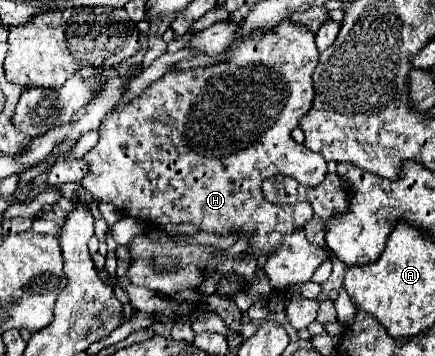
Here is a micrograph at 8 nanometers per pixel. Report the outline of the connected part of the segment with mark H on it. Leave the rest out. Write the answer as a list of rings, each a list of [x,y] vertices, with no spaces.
[[[283,20],[281,24],[269,28],[269,30],[257,30],[249,36],[241,36],[237,38],[231,48],[229,48],[231,56],[223,62],[211,64],[211,66],[203,66],[203,68],[195,68],[195,70],[171,70],[167,72],[163,78],[155,80],[149,88],[145,88],[145,92],[141,96],[137,96],[135,100],[123,104],[121,108],[115,108],[113,112],[105,114],[101,126],[99,126],[99,142],[81,158],[87,166],[89,172],[87,176],[81,180],[81,186],[99,202],[111,202],[113,206],[117,206],[117,210],[125,216],[133,216],[143,220],[145,224],[155,224],[155,226],[165,226],[165,224],[183,224],[183,222],[191,222],[197,224],[201,230],[209,232],[209,234],[221,234],[221,236],[229,236],[233,232],[237,232],[239,238],[249,236],[251,244],[247,248],[247,252],[243,256],[253,256],[255,260],[259,256],[269,258],[269,254],[273,254],[277,250],[277,244],[281,244],[283,236],[287,236],[289,232],[295,232],[297,228],[303,228],[305,222],[311,220],[313,216],[313,206],[305,200],[305,202],[297,202],[297,204],[271,204],[265,200],[261,184],[267,178],[273,176],[289,176],[293,180],[297,180],[303,186],[309,188],[317,188],[317,184],[321,184],[321,180],[325,180],[327,176],[327,162],[317,156],[315,152],[311,152],[305,146],[299,146],[291,132],[301,124],[301,116],[305,116],[305,112],[309,112],[309,108],[313,106],[313,82],[311,82],[311,74],[319,62],[319,52],[315,46],[315,32],[311,32],[309,28],[305,28],[303,24],[293,24],[291,20]]]

